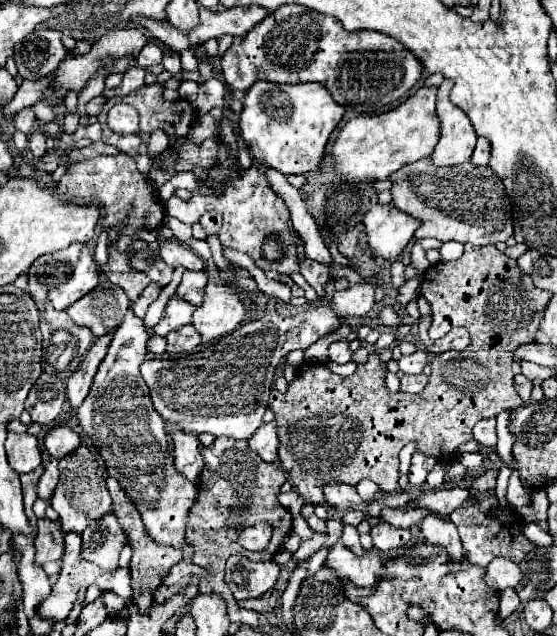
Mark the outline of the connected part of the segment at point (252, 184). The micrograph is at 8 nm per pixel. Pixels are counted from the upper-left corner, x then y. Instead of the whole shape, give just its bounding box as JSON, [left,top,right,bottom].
[120,85,300,273]

